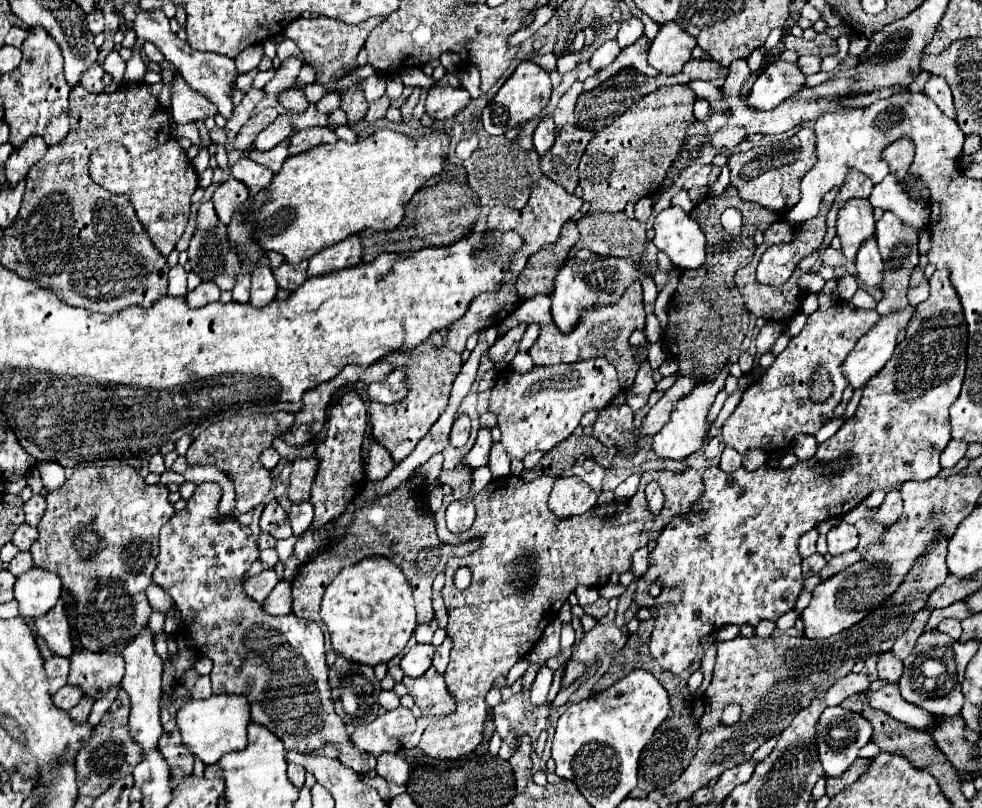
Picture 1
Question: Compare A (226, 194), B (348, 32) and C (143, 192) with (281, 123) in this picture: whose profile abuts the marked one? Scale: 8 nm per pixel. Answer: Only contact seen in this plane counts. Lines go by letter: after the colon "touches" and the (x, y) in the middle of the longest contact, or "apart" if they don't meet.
A: apart
B: apart
C: apart

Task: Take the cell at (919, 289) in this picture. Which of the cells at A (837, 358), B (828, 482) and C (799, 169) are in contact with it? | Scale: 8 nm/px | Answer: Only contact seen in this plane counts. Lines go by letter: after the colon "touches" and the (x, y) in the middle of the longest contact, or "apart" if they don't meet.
A: apart
B: touches (928, 295)
C: apart

